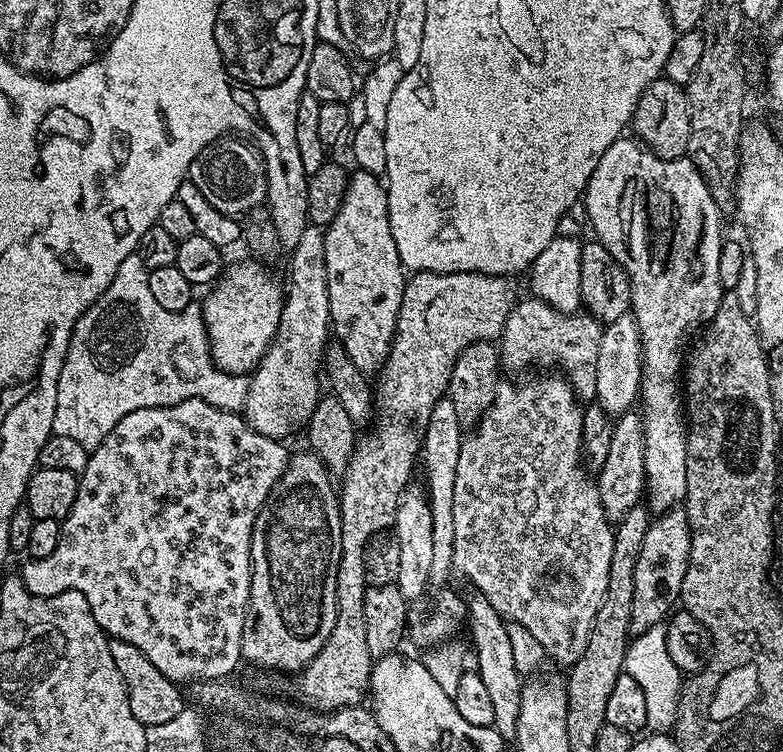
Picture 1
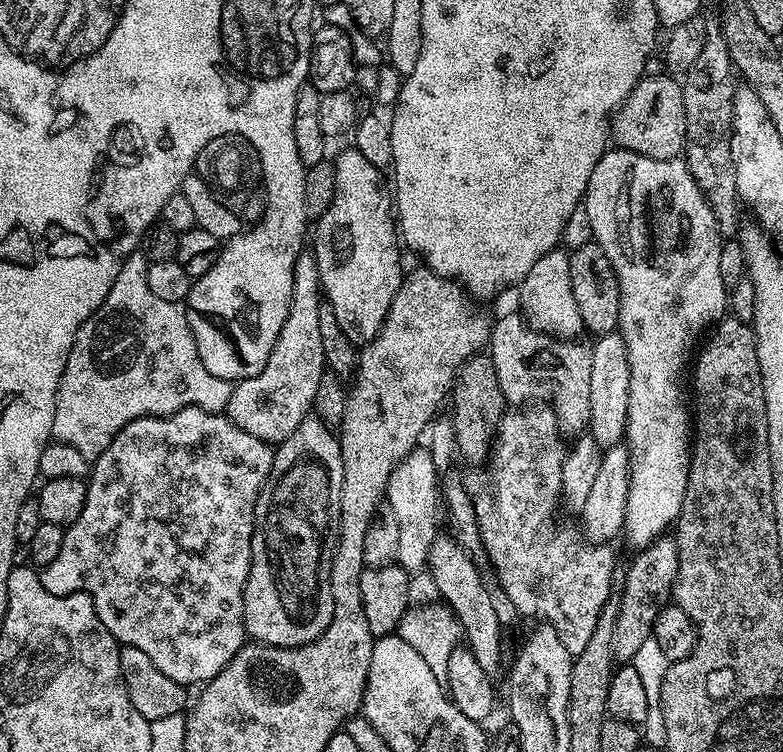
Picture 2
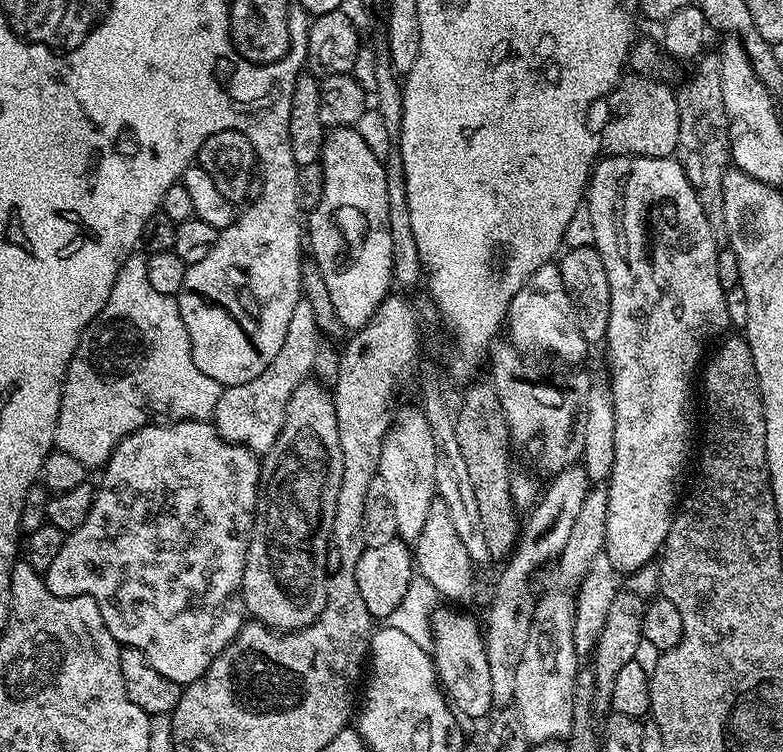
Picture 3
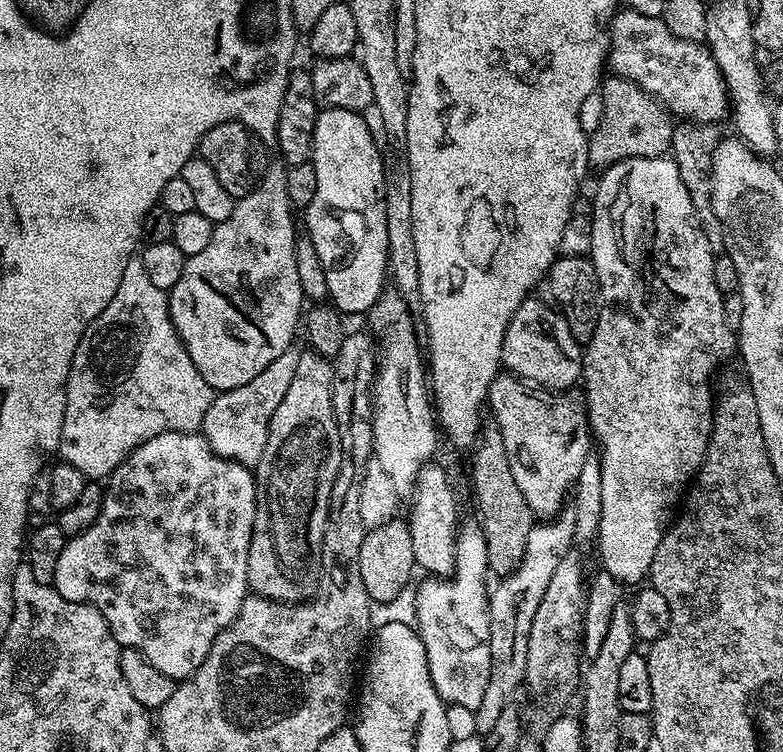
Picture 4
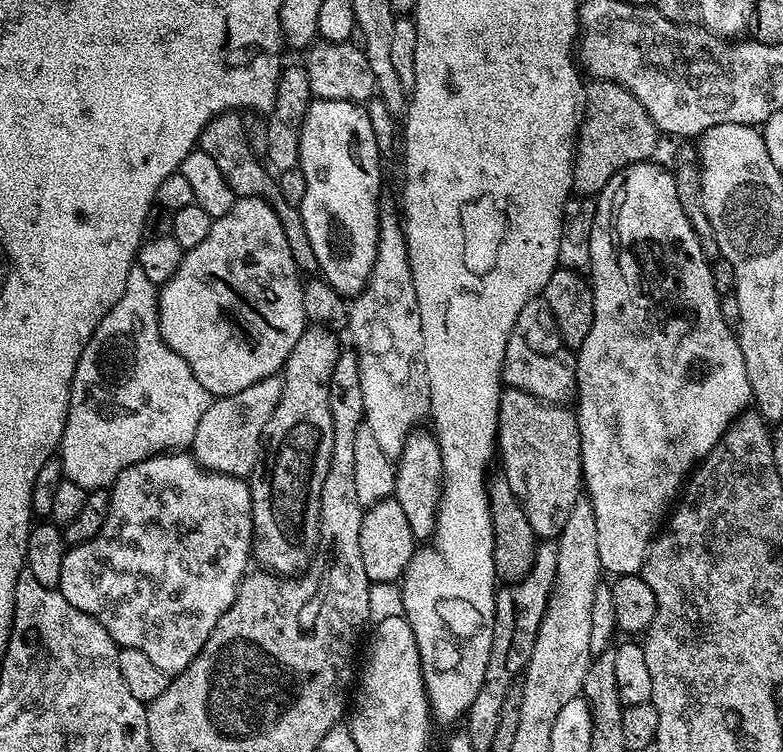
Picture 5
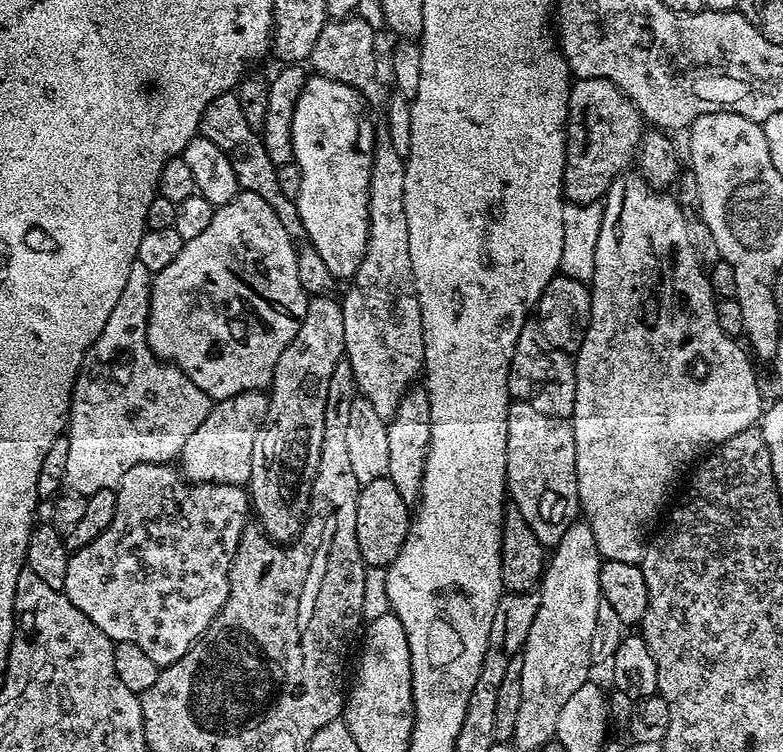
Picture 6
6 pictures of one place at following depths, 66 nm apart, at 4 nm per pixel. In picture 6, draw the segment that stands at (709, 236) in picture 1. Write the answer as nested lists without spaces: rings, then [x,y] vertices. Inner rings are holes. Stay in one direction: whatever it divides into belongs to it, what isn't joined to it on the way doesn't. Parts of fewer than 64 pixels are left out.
[[[625,175],[623,179],[617,178],[608,187],[608,194],[602,201],[604,206],[602,230],[598,230],[598,250],[594,250],[594,274],[590,281],[592,293],[590,322],[582,346],[574,353],[576,393],[570,413],[576,451],[578,498],[583,519],[587,520],[590,530],[593,531],[597,550],[604,560],[631,564],[639,564],[644,559],[646,541],[653,531],[652,523],[659,518],[660,511],[662,511],[662,516],[668,495],[675,490],[676,483],[680,479],[681,481],[685,479],[686,473],[693,467],[694,462],[719,448],[730,438],[734,438],[734,434],[742,434],[742,430],[757,427],[766,408],[766,400],[762,395],[762,380],[761,377],[756,377],[756,368],[752,365],[753,357],[749,355],[745,345],[739,339],[728,337],[718,326],[718,315],[715,310],[718,297],[712,291],[705,265],[701,264],[694,254],[694,246],[690,246],[688,221],[685,220],[679,203],[673,197],[671,200],[670,197],[664,196],[668,194],[663,191],[653,188],[643,175],[635,175]]]

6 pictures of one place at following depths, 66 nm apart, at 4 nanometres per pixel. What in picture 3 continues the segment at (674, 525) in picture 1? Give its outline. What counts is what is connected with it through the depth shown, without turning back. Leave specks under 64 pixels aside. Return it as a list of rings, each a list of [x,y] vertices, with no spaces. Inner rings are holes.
[[[655,563],[647,564],[639,568],[637,572],[627,573],[619,594],[614,598],[614,603],[610,605],[610,614],[606,614],[606,626],[602,626],[602,634],[596,643],[596,651],[590,658],[590,667],[596,683],[594,708],[597,713],[604,714],[609,711],[618,670],[622,670],[622,666],[626,666],[626,662],[636,658],[638,646],[644,638],[642,618],[646,607],[645,598],[655,597],[659,591],[660,569]]]

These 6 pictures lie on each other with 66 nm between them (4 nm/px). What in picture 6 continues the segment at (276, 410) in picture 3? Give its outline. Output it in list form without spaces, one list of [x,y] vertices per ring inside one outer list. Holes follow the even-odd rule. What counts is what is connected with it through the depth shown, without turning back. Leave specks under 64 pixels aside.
[[[263,391],[243,392],[212,405],[206,422],[190,434],[186,446],[182,446],[178,467],[185,480],[193,484],[248,484],[250,462],[254,458],[254,442],[266,418],[268,397]]]

